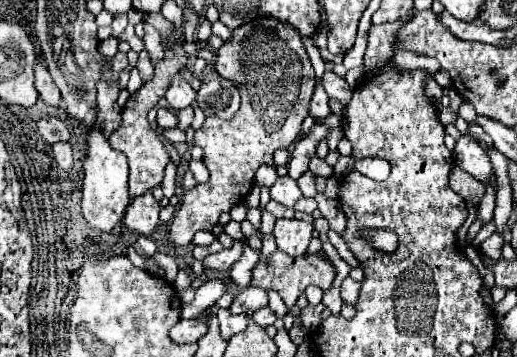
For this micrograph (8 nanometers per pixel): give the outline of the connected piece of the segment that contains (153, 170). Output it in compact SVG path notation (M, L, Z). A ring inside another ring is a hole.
M179 32L177 34L177 46L175 48L167 48L167 42L163 40L163 46L165 46L165 60L161 60L159 64L155 64L155 76L153 80L149 82L143 82L141 90L137 90L135 94L131 94L131 98L127 100L125 104L125 110L123 110L123 120L121 120L121 126L109 136L109 144L115 148L115 150L121 150L127 158L129 158L129 194L131 196L137 196L137 194L145 194L149 192L151 188L159 186L161 180L163 180L163 170L169 162L169 154L167 150L163 148L157 132L149 126L149 120L147 120L147 114L153 106L157 106L157 102L165 96L167 88L169 88L169 82L173 78L175 72L179 72L179 68L187 66L187 54L183 52L183 48L179 48L179 44L183 42L183 38L179 38Z

